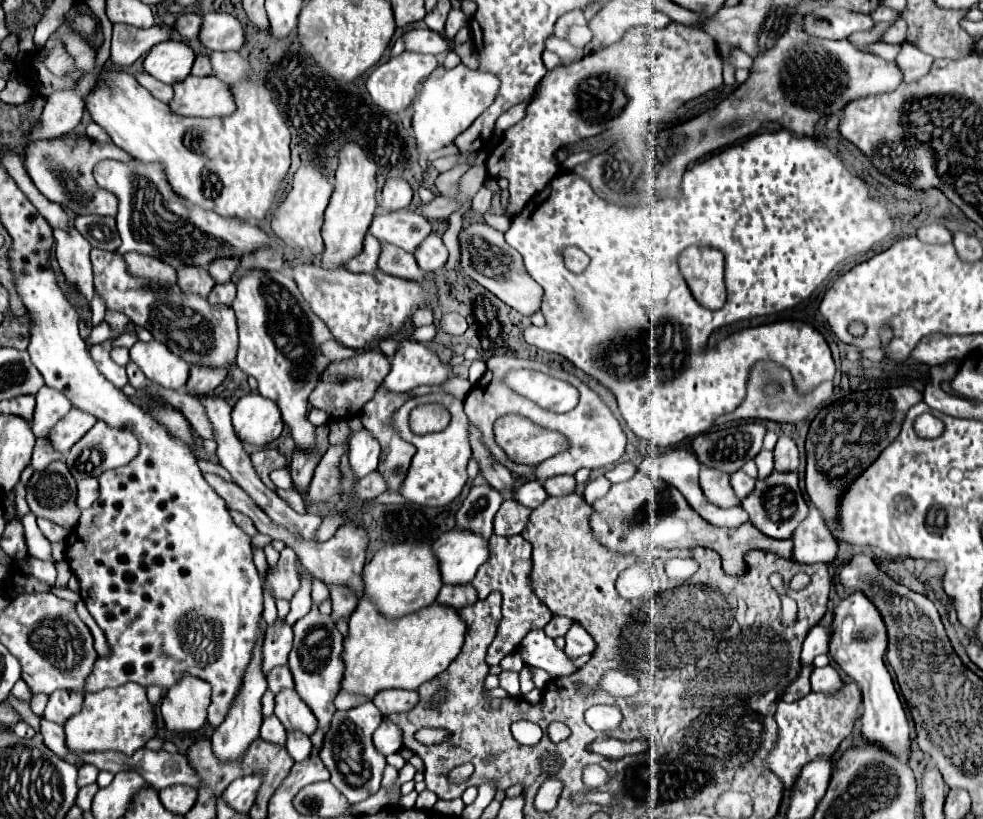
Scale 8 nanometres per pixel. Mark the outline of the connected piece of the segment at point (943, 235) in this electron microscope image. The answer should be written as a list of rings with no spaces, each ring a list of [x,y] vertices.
[[[926,224],[918,228],[918,238],[926,244],[948,244],[952,240],[950,230],[946,230],[942,224]]]

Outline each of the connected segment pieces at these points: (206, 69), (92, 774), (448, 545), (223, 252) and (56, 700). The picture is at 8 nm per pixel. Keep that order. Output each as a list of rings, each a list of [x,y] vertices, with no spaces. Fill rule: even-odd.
[[[198,54],[196,56],[192,74],[194,76],[210,76],[212,74],[212,62],[210,62],[210,56],[208,54]]]
[[[82,764],[78,768],[78,786],[86,786],[86,784],[92,784],[96,782],[98,778],[98,768],[92,766],[92,764]]]
[[[452,528],[444,534],[440,534],[440,538],[432,544],[432,548],[434,548],[434,554],[438,556],[444,584],[468,584],[468,582],[472,582],[476,570],[484,562],[488,562],[488,558],[490,558],[490,542],[476,532],[460,530],[460,528],[458,530]]]
[[[102,160],[94,168],[94,178],[98,186],[114,192],[120,200],[116,222],[122,244],[116,254],[140,252],[178,270],[180,266],[208,268],[218,258],[242,258],[260,248],[274,246],[274,240],[250,222],[222,218],[208,210],[188,206],[184,198],[178,198],[170,190],[166,178],[158,174],[158,166],[144,166],[138,162],[136,168],[130,168],[114,160]]]
[[[58,690],[50,694],[42,718],[64,726],[66,720],[80,710],[80,706],[82,706],[82,694],[70,694],[66,690]]]

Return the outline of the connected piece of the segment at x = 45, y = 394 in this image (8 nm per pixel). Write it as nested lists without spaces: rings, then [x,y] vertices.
[[[44,386],[40,390],[40,394],[36,396],[36,410],[34,410],[34,420],[32,420],[34,434],[40,438],[46,438],[50,428],[60,418],[64,418],[70,408],[72,408],[72,404],[62,392]]]

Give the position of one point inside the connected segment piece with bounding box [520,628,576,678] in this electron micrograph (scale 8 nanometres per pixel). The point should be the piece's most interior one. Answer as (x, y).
(537, 649)

